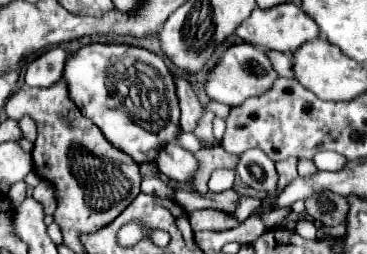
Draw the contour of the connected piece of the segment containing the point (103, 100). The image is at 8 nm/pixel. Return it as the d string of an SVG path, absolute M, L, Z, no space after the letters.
M88 43L66 57L62 81L66 81L68 95L82 115L86 115L110 143L126 151L138 165L154 161L158 149L176 139L180 109L174 93L174 79L156 53L128 43Z

